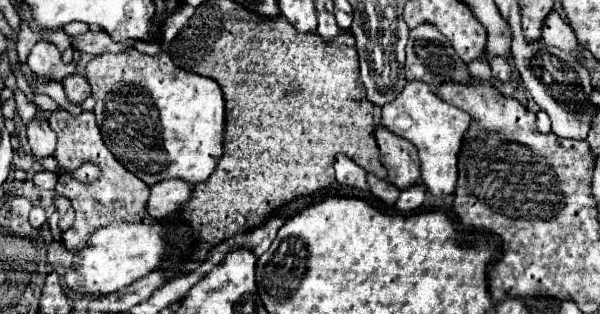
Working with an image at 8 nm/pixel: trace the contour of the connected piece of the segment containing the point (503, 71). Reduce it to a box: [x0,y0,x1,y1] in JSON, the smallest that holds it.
[491,58,511,82]

